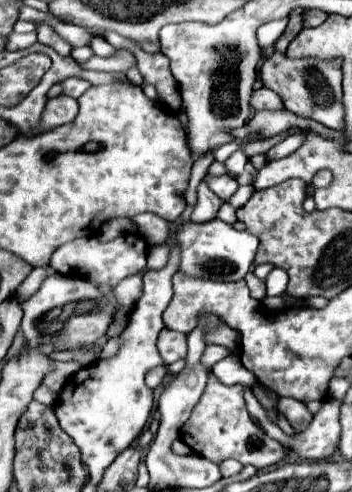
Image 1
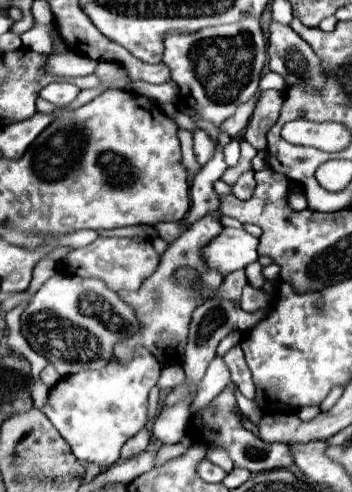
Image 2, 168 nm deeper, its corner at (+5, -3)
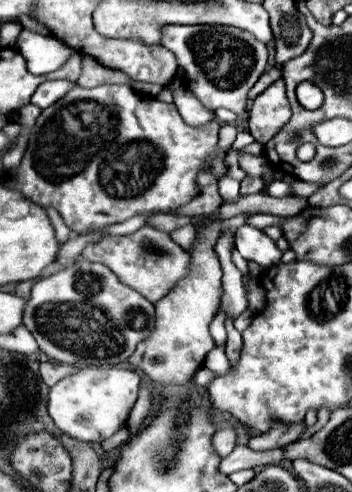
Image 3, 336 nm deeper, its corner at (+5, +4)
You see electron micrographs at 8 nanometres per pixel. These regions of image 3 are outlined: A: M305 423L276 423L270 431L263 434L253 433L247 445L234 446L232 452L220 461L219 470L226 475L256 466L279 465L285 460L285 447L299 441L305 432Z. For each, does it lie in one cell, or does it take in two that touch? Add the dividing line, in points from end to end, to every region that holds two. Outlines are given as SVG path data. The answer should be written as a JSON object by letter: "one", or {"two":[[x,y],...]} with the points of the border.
{"A":{"two":[[246,445],[255,450],[284,447]]}}

